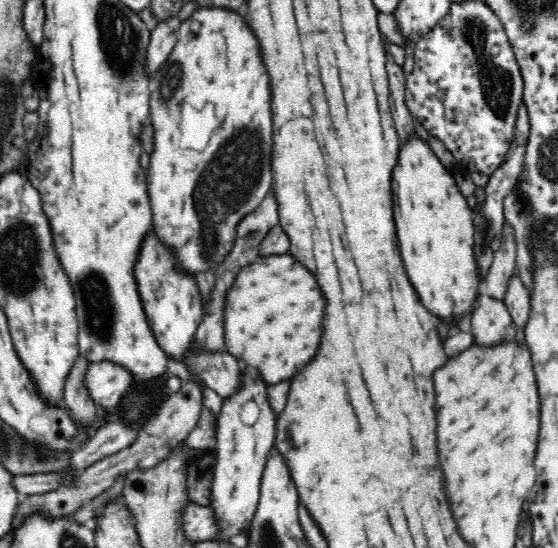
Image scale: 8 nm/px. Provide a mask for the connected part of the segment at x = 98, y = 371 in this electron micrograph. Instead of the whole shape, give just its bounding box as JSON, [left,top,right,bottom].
[84,360,132,411]

